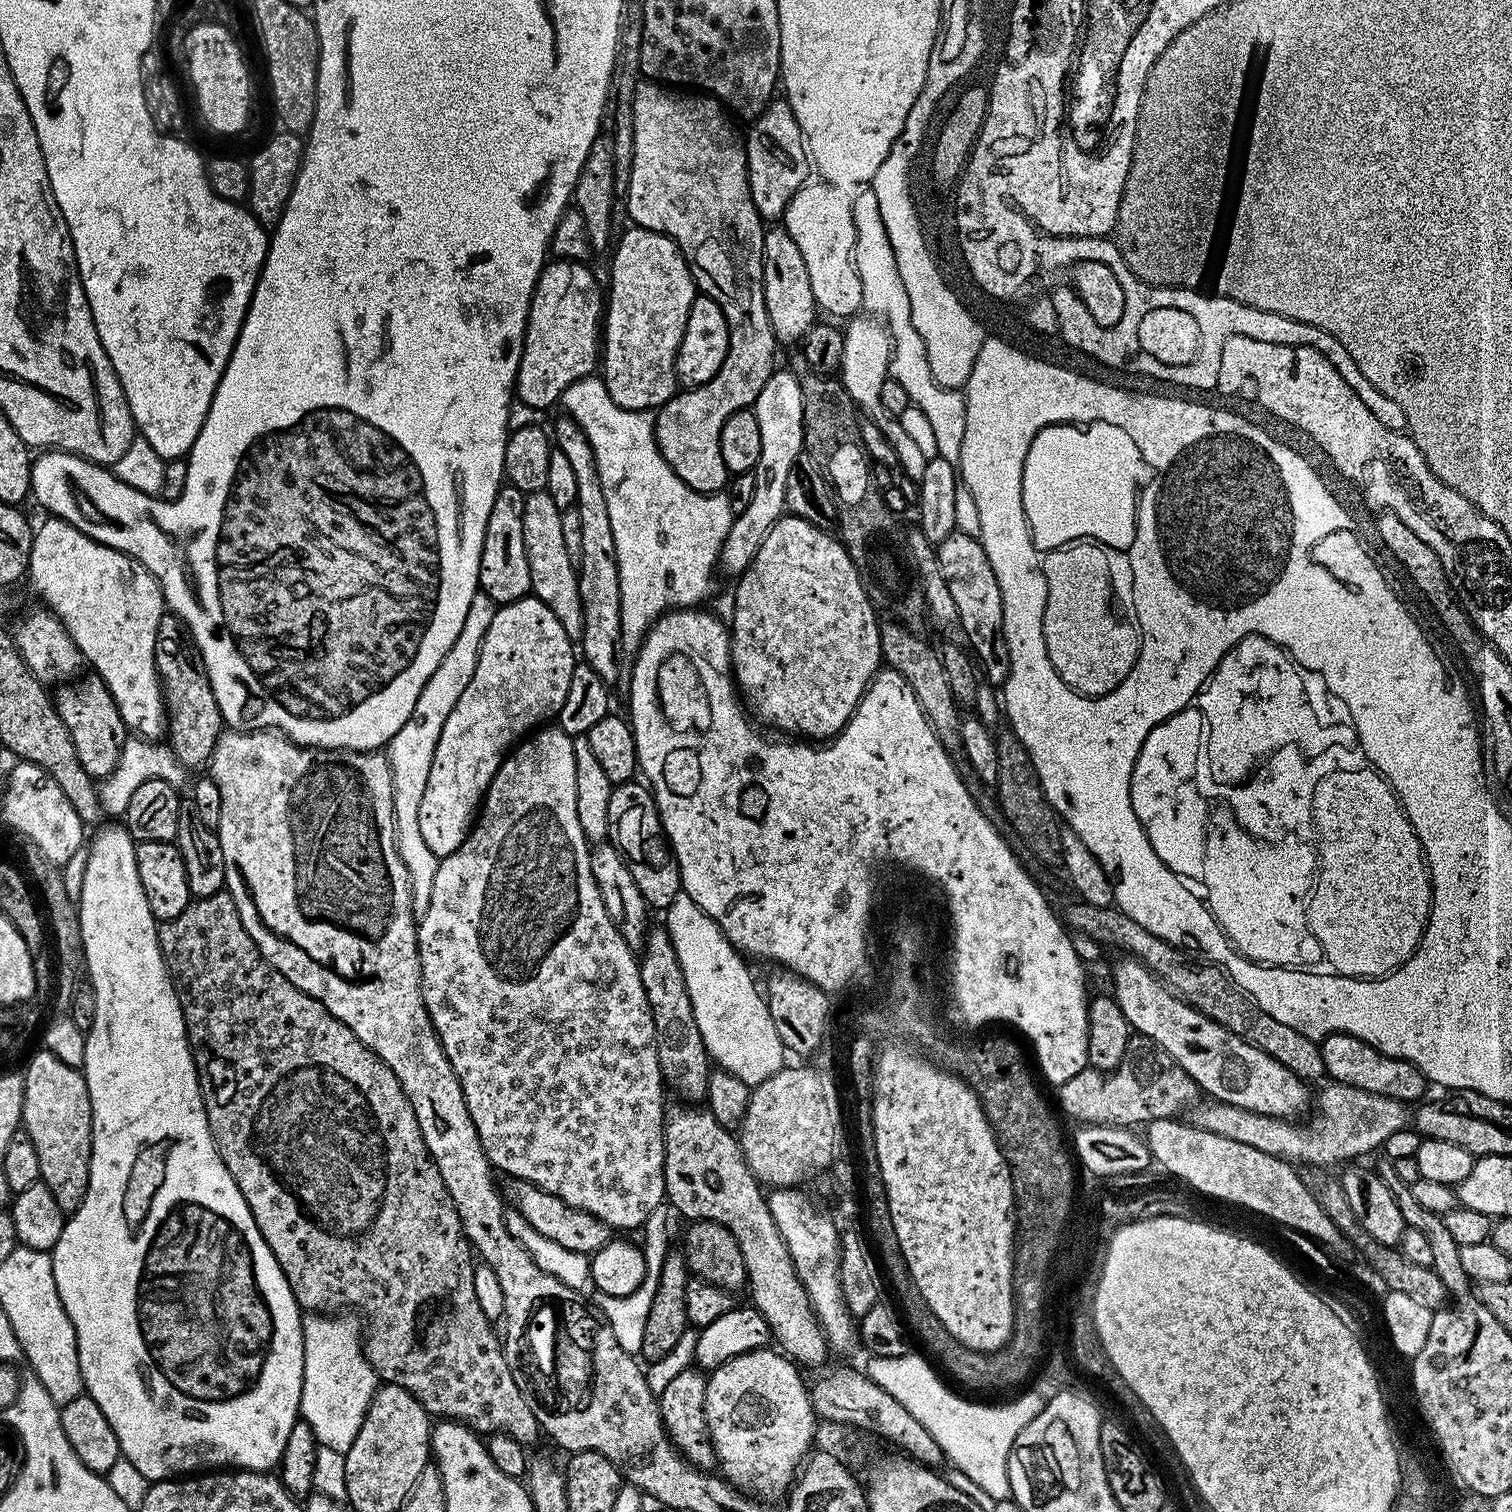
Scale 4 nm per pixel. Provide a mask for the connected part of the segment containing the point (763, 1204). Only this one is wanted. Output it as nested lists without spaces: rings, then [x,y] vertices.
[[[669,1103],[664,1109],[664,1195],[667,1203],[685,1221],[718,1220],[730,1230],[730,1234],[734,1234],[748,1271],[747,1287],[752,1287],[751,1307],[757,1308],[766,1318],[771,1339],[780,1343],[779,1351],[800,1366],[822,1363],[830,1355],[828,1339],[816,1321],[816,1314],[798,1278],[792,1255],[768,1209],[765,1193],[752,1177],[752,1171],[740,1153],[739,1139],[729,1129],[723,1128],[703,1107],[675,1103]]]

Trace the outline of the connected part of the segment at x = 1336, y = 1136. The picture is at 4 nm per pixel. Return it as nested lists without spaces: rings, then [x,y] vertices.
[[[1328,1082],[1320,1092],[1320,1101],[1315,1101],[1315,1126],[1304,1134],[1304,1164],[1308,1166],[1332,1166],[1339,1160],[1352,1162],[1355,1156],[1364,1156],[1367,1152],[1383,1149],[1384,1143],[1395,1131],[1407,1129],[1410,1124],[1410,1108],[1407,1103],[1390,1097],[1380,1097],[1378,1094],[1367,1093],[1366,1090],[1356,1089],[1352,1085]]]

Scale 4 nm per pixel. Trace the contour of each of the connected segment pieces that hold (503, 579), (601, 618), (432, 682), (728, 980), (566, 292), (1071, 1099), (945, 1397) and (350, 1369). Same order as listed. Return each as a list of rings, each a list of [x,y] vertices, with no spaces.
[[[505,483],[496,491],[494,506],[490,506],[490,518],[486,518],[486,534],[482,538],[482,558],[480,559],[480,586],[479,591],[484,592],[493,600],[493,605],[503,606],[522,600],[532,591],[530,582],[530,562],[526,558],[526,538],[522,538],[522,510],[524,509],[525,493]]]
[[[567,414],[560,415],[561,417],[555,422],[554,430],[552,429],[552,440],[557,448],[557,451],[566,455],[569,459],[570,466],[573,467],[573,473],[575,478],[577,478],[578,487],[578,498],[575,502],[576,511],[578,510],[578,528],[580,530],[580,552],[578,548],[578,563],[577,563],[577,576],[579,578],[578,582],[578,594],[582,598],[582,618],[584,619],[584,629],[580,635],[578,641],[578,652],[582,655],[583,663],[590,666],[590,670],[594,670],[594,674],[598,674],[598,678],[602,678],[602,682],[606,685],[615,685],[614,682],[620,676],[620,652],[622,653],[622,645],[620,643],[620,583],[618,582],[618,566],[617,566],[617,550],[614,547],[614,534],[610,525],[610,514],[607,513],[606,498],[604,493],[602,493],[601,479],[598,478],[598,470],[596,463],[594,462],[594,452],[593,448],[590,446],[589,439],[586,438],[585,432],[578,426],[576,422]]]
[[[458,642],[446,650],[446,658],[430,674],[426,686],[422,686],[422,694],[418,694],[418,702],[414,702],[414,710],[410,718],[406,718],[406,726],[394,734],[394,738],[386,746],[388,764],[392,768],[392,805],[396,819],[396,845],[398,854],[408,871],[410,890],[412,891],[412,914],[419,918],[426,914],[426,906],[430,906],[430,890],[434,887],[434,874],[438,874],[440,860],[426,846],[422,833],[418,831],[418,806],[422,802],[422,790],[426,790],[426,778],[430,778],[430,762],[434,762],[434,750],[438,750],[438,738],[442,734],[442,726],[446,726],[446,718],[450,718],[450,710],[454,710],[454,702],[462,698],[462,690],[470,686],[470,678],[474,678],[474,666],[478,666],[479,643],[464,644]]]
[[[683,894],[676,896],[666,910],[666,916],[668,937],[672,940],[678,962],[682,966],[686,990],[690,990],[690,1002],[694,1006],[694,1019],[698,1022],[698,1030],[702,1030],[702,1042],[706,1042],[709,1057],[723,1071],[742,1078],[742,1082],[749,1086],[761,1084],[766,1078],[778,1074],[786,1064],[786,1049],[778,1038],[778,1030],[774,1030],[768,1001],[762,992],[760,996],[755,982],[752,981],[751,970],[744,965],[745,957],[737,952],[736,947],[724,937],[719,926],[690,897]]]
[[[553,259],[545,263],[530,302],[524,349],[516,375],[514,396],[526,406],[550,409],[566,386],[597,371],[602,356],[602,317],[606,296],[587,263]]]
[[[1139,1034],[1132,1035],[1126,1046],[1126,1054],[1114,1071],[1093,1075],[1091,1071],[1085,1070],[1079,1076],[1070,1078],[1070,1082],[1059,1085],[1058,1092],[1060,1104],[1070,1119],[1080,1120],[1076,1122],[1084,1124],[1110,1124],[1118,1128],[1132,1128],[1136,1124],[1147,1126],[1154,1120],[1171,1120],[1179,1117],[1183,1108],[1191,1109],[1198,1100],[1198,1087],[1194,1078],[1166,1050],[1160,1048],[1151,1038]]]
[[[905,1352],[894,1358],[872,1356],[868,1358],[869,1361],[864,1366],[864,1372],[869,1380],[874,1381],[876,1385],[880,1386],[888,1394],[893,1395],[918,1422],[922,1423],[922,1426],[926,1426],[930,1434],[934,1436],[934,1440],[938,1443],[939,1448],[943,1450],[945,1459],[950,1461],[950,1464],[952,1460],[953,1466],[970,1483],[977,1484],[989,1496],[989,1501],[995,1502],[1009,1499],[1012,1494],[1010,1478],[1008,1477],[1009,1452],[1013,1448],[1018,1434],[1044,1409],[1045,1400],[1034,1390],[1028,1390],[1028,1393],[1024,1396],[1008,1404],[990,1405],[964,1400],[942,1384],[941,1380],[933,1374],[924,1362],[925,1357],[921,1356],[911,1354],[911,1352]]]
[[[308,1314],[302,1320],[304,1326],[304,1377],[302,1378],[302,1394],[300,1395],[300,1416],[308,1423],[310,1430],[314,1430],[317,1445],[329,1447],[342,1453],[348,1452],[350,1446],[354,1446],[354,1442],[358,1438],[358,1430],[366,1418],[366,1410],[370,1406],[372,1395],[378,1387],[378,1373],[372,1369],[370,1362],[364,1356],[361,1325],[360,1328],[356,1325],[357,1317],[355,1315],[352,1315],[353,1317],[348,1315],[352,1314]]]

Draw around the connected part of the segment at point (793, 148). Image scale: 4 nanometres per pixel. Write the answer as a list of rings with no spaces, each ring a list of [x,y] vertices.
[[[784,98],[773,99],[764,107],[763,114],[751,121],[749,128],[752,129],[748,136],[746,132],[746,147],[750,198],[754,198],[754,206],[765,221],[776,222],[783,217],[795,192],[805,185],[810,176],[810,157],[804,146],[804,134]]]

